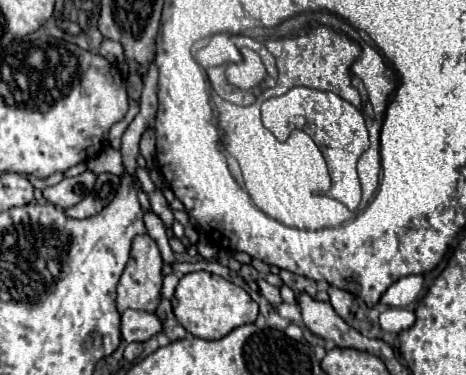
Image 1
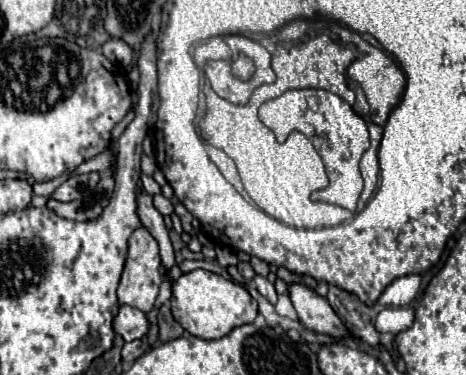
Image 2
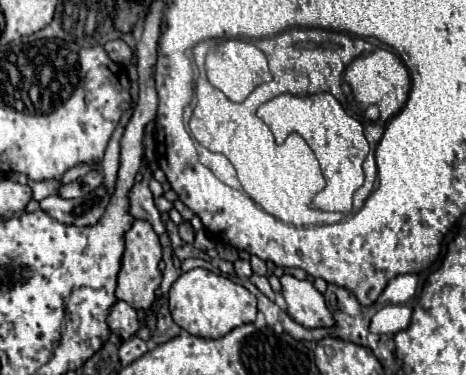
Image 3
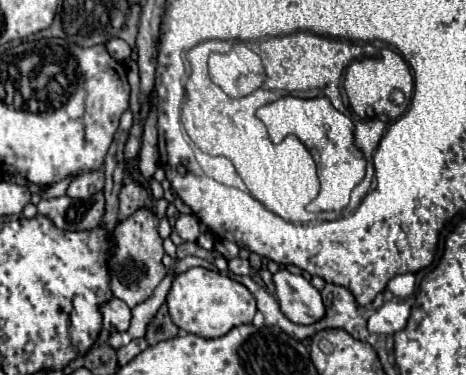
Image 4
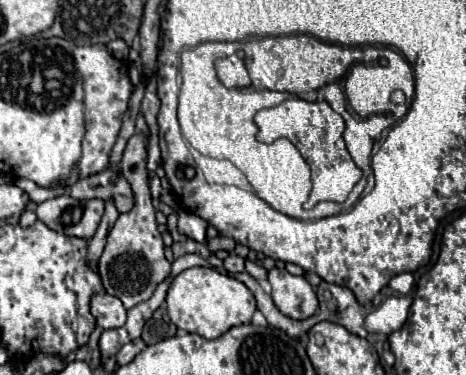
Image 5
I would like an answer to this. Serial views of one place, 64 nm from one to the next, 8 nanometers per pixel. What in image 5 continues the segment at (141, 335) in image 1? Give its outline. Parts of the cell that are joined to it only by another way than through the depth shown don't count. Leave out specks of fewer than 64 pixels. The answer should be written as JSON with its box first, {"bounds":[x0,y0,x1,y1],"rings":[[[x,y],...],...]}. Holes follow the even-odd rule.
{"bounds":[92,294,128,330],"rings":[[[100,294],[92,298],[92,314],[96,316],[98,326],[108,330],[108,328],[122,328],[126,324],[128,310],[116,296]]]}

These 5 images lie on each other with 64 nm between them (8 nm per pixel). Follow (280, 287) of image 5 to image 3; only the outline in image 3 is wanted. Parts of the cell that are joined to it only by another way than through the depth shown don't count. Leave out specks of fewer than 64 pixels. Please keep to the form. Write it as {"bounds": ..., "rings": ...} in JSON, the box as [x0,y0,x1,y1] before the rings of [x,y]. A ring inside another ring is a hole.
{"bounds":[280,274,336,328],"rings":[[[290,274],[280,278],[282,294],[288,302],[288,314],[304,328],[332,328],[336,320],[328,310],[324,296],[308,282]]]}

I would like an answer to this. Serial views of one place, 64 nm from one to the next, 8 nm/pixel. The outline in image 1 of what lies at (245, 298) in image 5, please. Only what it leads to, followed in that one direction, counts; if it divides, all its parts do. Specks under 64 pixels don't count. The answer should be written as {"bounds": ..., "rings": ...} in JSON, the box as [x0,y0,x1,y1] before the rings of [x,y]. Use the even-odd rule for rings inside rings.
{"bounds":[172,272,258,340],"rings":[[[210,272],[186,274],[176,286],[176,292],[172,296],[172,308],[176,320],[190,334],[204,340],[220,340],[226,334],[230,334],[234,328],[252,324],[258,318],[258,304],[250,298],[250,294],[244,288]]]}

